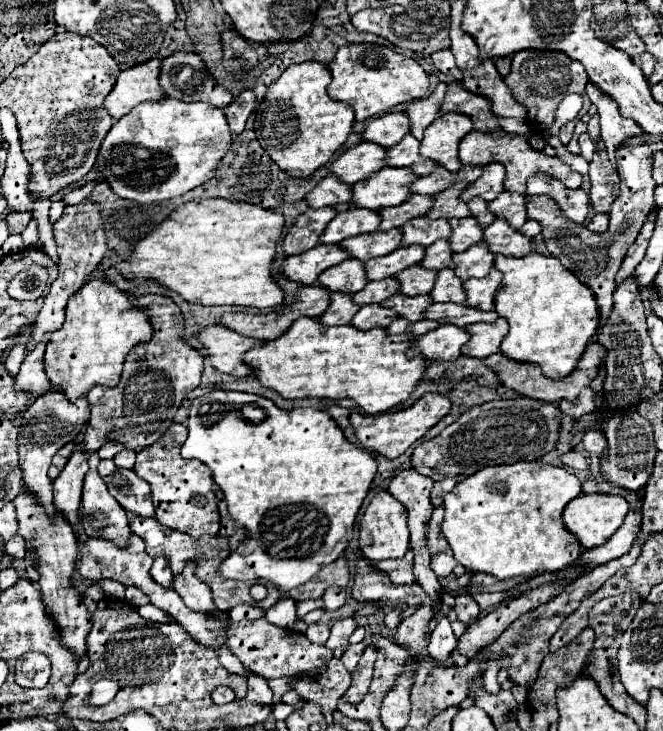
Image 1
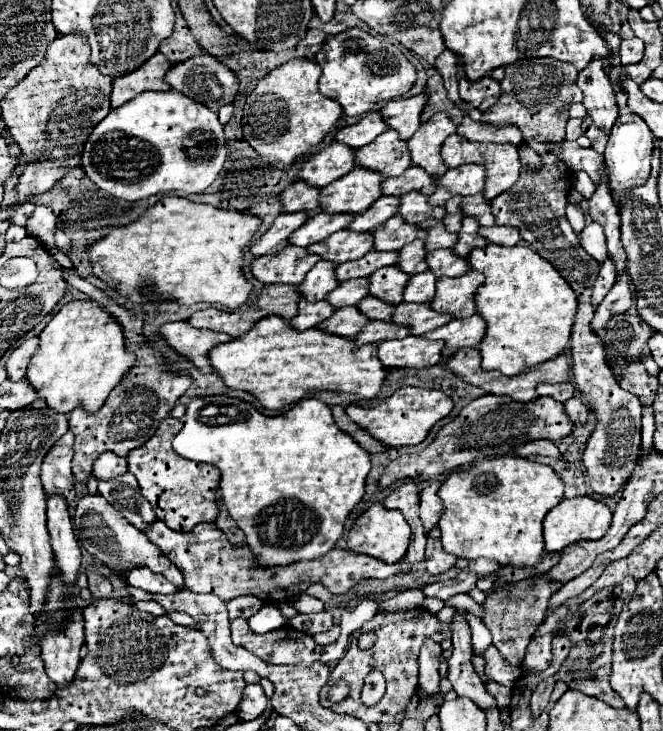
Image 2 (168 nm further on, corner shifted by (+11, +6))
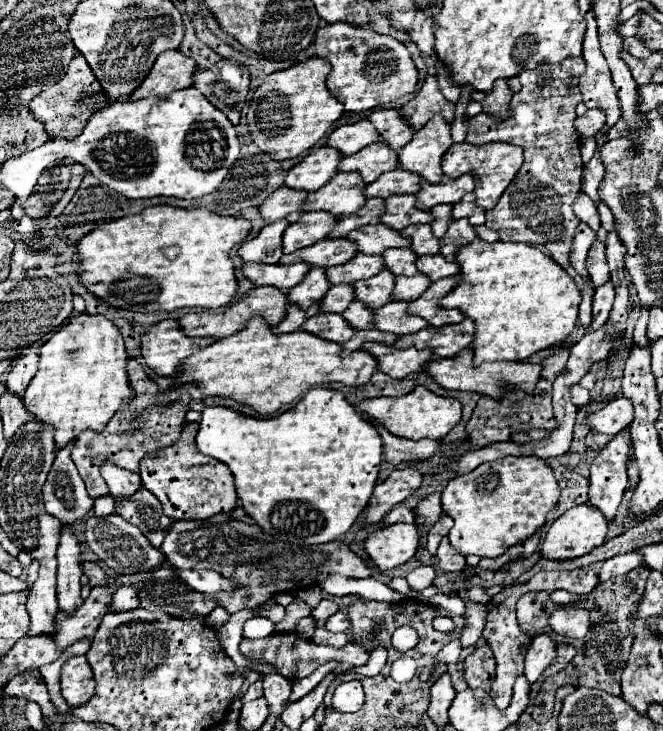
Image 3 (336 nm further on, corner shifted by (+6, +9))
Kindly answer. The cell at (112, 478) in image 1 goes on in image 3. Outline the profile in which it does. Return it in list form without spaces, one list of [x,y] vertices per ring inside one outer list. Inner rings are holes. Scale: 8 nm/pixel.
[[[141,488],[137,494],[133,494],[133,498],[117,502],[115,512],[119,516],[123,516],[127,522],[135,524],[149,538],[149,542],[155,548],[159,548],[163,544],[165,532],[173,524],[173,520],[163,514],[161,502],[145,488]]]

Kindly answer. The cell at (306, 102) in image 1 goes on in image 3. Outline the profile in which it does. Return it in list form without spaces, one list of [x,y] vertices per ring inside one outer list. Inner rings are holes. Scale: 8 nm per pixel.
[[[313,56],[307,62],[269,74],[253,92],[245,116],[247,128],[253,136],[253,142],[273,160],[291,160],[311,150],[341,118],[345,108],[329,94],[325,86],[325,78],[329,72],[329,62]]]

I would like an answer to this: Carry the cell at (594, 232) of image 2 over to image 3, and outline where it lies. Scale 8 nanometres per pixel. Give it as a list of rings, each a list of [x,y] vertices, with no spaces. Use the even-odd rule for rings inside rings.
[[[599,240],[593,244],[587,256],[587,272],[593,282],[593,286],[603,286],[609,280],[609,268],[607,268],[607,258],[605,258],[605,244]]]

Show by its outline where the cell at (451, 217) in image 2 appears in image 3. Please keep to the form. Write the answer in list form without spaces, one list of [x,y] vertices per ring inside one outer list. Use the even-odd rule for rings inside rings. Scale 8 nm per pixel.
[[[445,204],[445,206],[433,206],[431,216],[433,216],[433,224],[431,224],[431,232],[441,238],[449,226],[449,214],[451,214],[451,204]]]

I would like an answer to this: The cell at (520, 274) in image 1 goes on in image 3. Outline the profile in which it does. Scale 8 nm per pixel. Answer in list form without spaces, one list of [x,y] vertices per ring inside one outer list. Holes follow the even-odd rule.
[[[475,238],[455,254],[455,262],[461,268],[461,282],[439,300],[439,306],[457,308],[475,322],[475,366],[487,360],[525,360],[573,332],[581,294],[577,294],[577,286],[573,286],[573,280],[561,266],[539,248],[505,242],[487,244]]]

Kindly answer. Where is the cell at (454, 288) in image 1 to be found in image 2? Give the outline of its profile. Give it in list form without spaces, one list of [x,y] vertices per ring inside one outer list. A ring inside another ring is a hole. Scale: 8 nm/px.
[[[428,269],[418,275],[412,275],[408,289],[404,289],[404,301],[414,303],[430,303],[436,293],[436,275]]]

